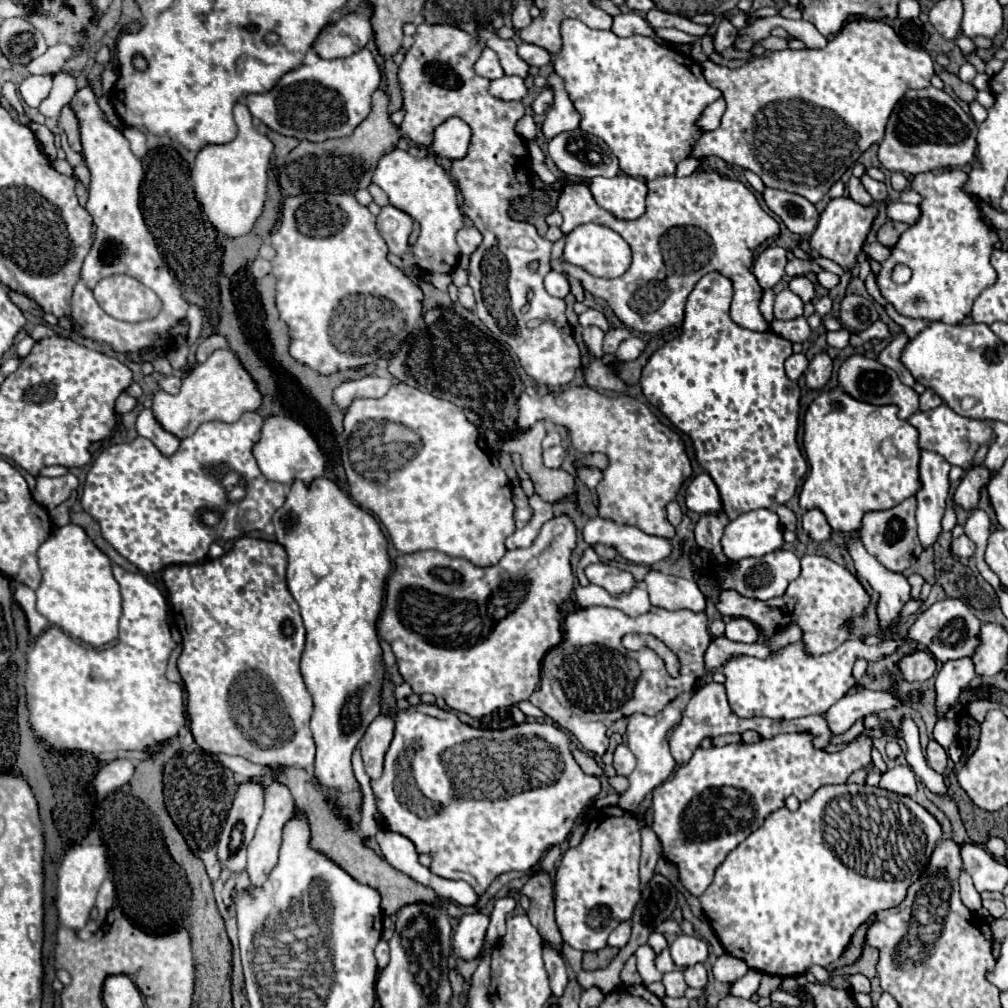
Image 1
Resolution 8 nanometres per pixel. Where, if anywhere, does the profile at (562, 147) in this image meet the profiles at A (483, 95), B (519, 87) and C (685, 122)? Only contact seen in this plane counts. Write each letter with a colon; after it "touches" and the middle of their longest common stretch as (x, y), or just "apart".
A: apart
B: apart
C: touches (604, 143)

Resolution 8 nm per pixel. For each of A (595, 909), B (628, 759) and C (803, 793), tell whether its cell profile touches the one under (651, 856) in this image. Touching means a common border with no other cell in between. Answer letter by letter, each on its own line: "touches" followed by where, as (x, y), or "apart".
A: touches (639, 855)
B: apart
C: touches (657, 838)

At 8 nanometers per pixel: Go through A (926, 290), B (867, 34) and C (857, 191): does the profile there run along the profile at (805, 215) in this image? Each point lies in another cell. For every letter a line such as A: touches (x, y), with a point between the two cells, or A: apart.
A: apart
B: touches (792, 193)
C: apart

